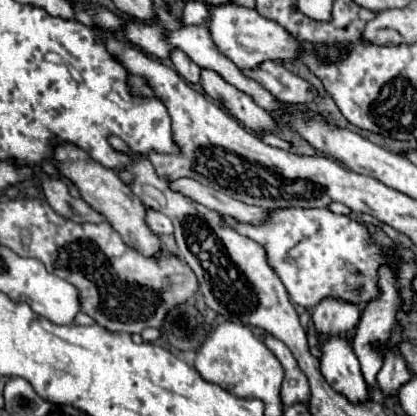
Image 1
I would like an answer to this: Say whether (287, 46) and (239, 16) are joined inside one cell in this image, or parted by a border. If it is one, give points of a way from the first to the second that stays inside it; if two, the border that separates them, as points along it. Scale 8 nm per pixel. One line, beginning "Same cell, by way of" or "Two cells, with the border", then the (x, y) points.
Same cell, by way of (275, 41), (248, 28)

